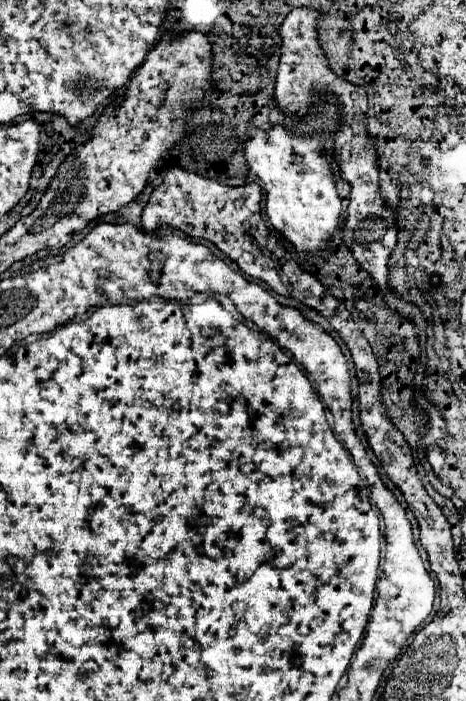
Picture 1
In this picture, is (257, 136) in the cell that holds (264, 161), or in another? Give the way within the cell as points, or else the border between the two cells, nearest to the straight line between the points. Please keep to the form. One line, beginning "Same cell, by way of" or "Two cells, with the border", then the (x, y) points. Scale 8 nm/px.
Same cell, by way of (260, 149)

